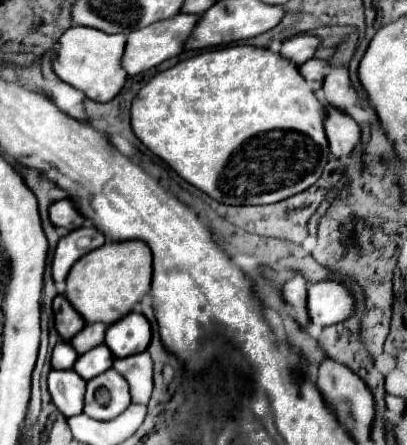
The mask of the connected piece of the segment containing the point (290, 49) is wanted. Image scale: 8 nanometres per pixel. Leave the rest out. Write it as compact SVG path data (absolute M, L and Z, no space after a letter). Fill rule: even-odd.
M297 35L287 41L283 41L283 47L279 49L279 55L293 61L295 65L301 65L313 57L313 53L319 49L319 39L313 35Z

